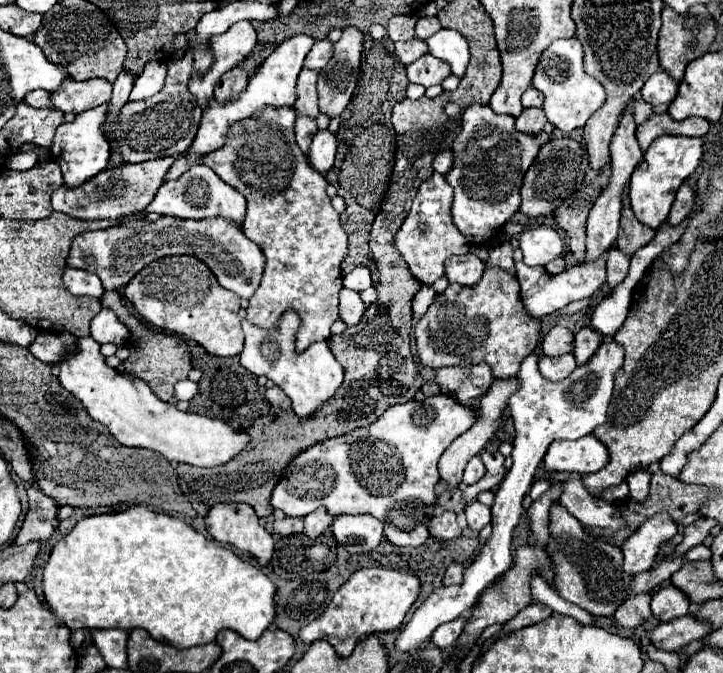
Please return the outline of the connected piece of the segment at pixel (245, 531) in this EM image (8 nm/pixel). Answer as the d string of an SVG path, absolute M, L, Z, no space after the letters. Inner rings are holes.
M219 503L215 505L209 515L205 517L207 523L207 531L209 535L219 541L219 543L227 543L233 545L235 549L239 549L243 555L253 557L259 565L267 565L273 557L273 537L265 531L265 527L261 527L259 517L255 515L253 507L245 505L245 503Z

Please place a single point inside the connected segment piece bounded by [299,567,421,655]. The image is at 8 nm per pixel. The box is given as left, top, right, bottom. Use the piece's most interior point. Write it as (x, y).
(376, 599)

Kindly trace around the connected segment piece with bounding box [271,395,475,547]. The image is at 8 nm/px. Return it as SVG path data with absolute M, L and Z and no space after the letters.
M435 395L423 401L393 405L373 425L355 429L335 439L325 439L301 451L289 463L289 467L285 467L285 473L277 481L271 495L271 505L275 509L281 509L289 517L305 517L319 507L325 507L333 517L345 513L347 515L369 513L385 523L385 537L393 545L419 547L427 541L429 535L427 525L429 519L433 517L433 507L437 503L435 485L439 483L439 471L437 471L439 457L453 443L453 439L457 439L473 425L473 421L475 421L473 409L459 405L451 395Z

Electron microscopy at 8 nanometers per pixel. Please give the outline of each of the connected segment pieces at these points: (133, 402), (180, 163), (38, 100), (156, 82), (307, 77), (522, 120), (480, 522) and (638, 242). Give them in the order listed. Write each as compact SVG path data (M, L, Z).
M83 337L75 343L75 353L59 361L59 383L73 393L87 409L87 413L109 427L111 435L127 447L143 447L161 453L169 461L189 463L193 467L219 467L239 455L247 447L247 431L233 429L227 421L205 415L179 411L173 403L157 399L151 387L137 377L123 375L107 367L93 337Z
M179 157L179 159L175 159L175 163L171 165L171 171L165 175L165 179L169 181L169 179L177 179L177 177L181 177L181 173L185 173L189 169L189 161L185 159L185 157Z
M35 89L35 91L31 91L31 93L27 93L25 95L25 99L23 99L27 105L31 105L31 107L53 107L51 105L51 101L49 101L49 93L45 91L45 89Z
M149 63L145 67L145 71L135 79L135 87L131 91L133 101L137 99L147 99L151 95L155 95L157 91L161 91L161 81L163 81L163 65L161 63Z
M303 69L299 73L299 79L297 79L297 105L295 105L295 111L299 115L309 115L309 117L317 117L319 115L319 107L317 107L317 75L319 71L313 71L313 69Z
M527 107L527 109L523 109L523 113L517 117L515 127L517 127L517 131L523 131L523 133L541 133L545 123L547 123L547 119L545 119L543 109Z
M475 501L475 503L467 505L465 517L467 517L467 523L473 531L481 531L485 525L491 523L491 509L487 505Z
M631 207L623 209L621 229L619 229L619 237L617 237L617 247L625 255L633 255L637 249L647 245L653 237L655 237L655 229L645 227L643 223L639 223L637 217L633 215Z

